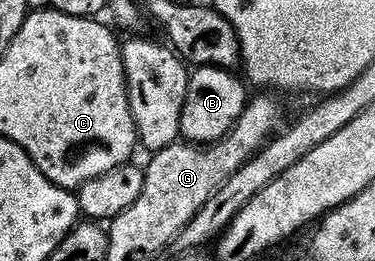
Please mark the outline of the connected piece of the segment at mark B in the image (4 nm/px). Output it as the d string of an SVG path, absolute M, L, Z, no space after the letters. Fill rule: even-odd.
M196 66L188 80L188 95L180 117L180 138L189 144L211 144L225 138L240 119L246 105L244 86L231 70Z

